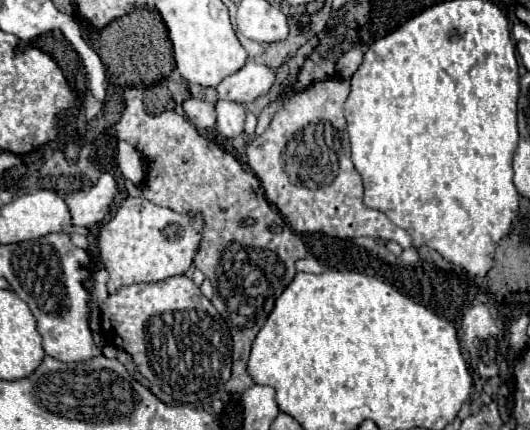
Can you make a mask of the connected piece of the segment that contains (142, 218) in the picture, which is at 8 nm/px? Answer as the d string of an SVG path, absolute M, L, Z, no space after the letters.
M131 199L127 201L125 207L119 207L119 211L101 225L97 237L101 263L109 271L109 293L131 283L153 283L173 275L185 275L193 265L193 255L201 241L201 221L191 221L187 215L167 207L135 207Z

